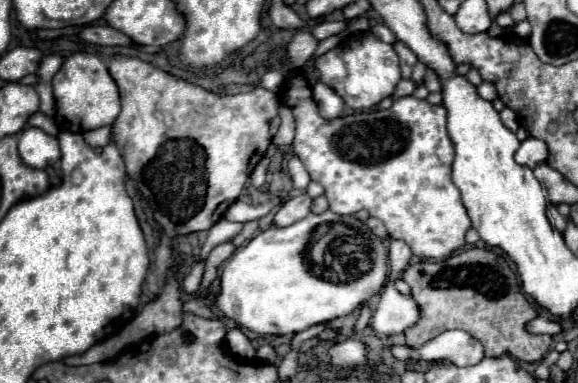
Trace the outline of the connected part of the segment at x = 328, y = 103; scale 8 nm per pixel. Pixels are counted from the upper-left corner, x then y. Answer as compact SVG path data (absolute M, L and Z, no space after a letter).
M318 82L314 88L312 88L312 94L314 94L314 102L318 106L318 112L322 118L326 120L332 120L332 118L338 118L342 114L342 108L344 108L344 100L326 84Z

